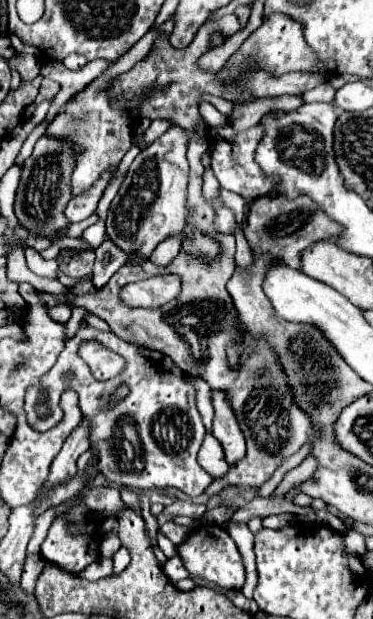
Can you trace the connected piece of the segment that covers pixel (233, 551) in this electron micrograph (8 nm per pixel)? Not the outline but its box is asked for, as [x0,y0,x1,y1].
[180,526,244,590]

